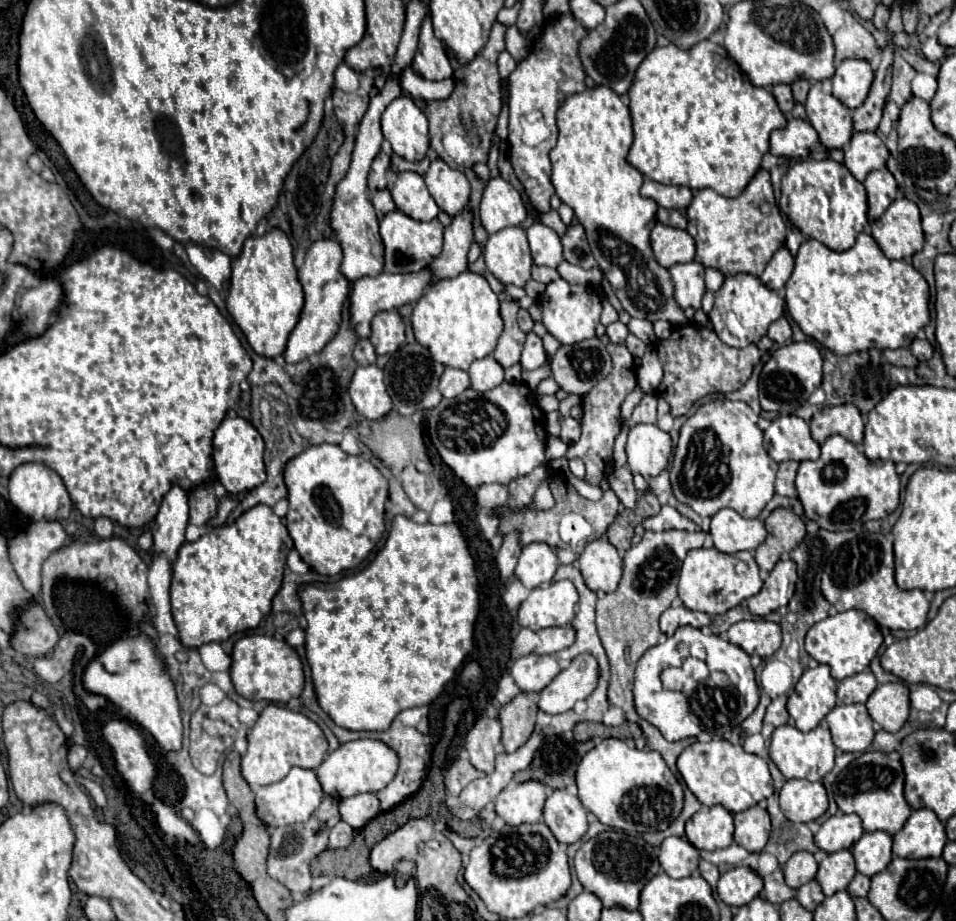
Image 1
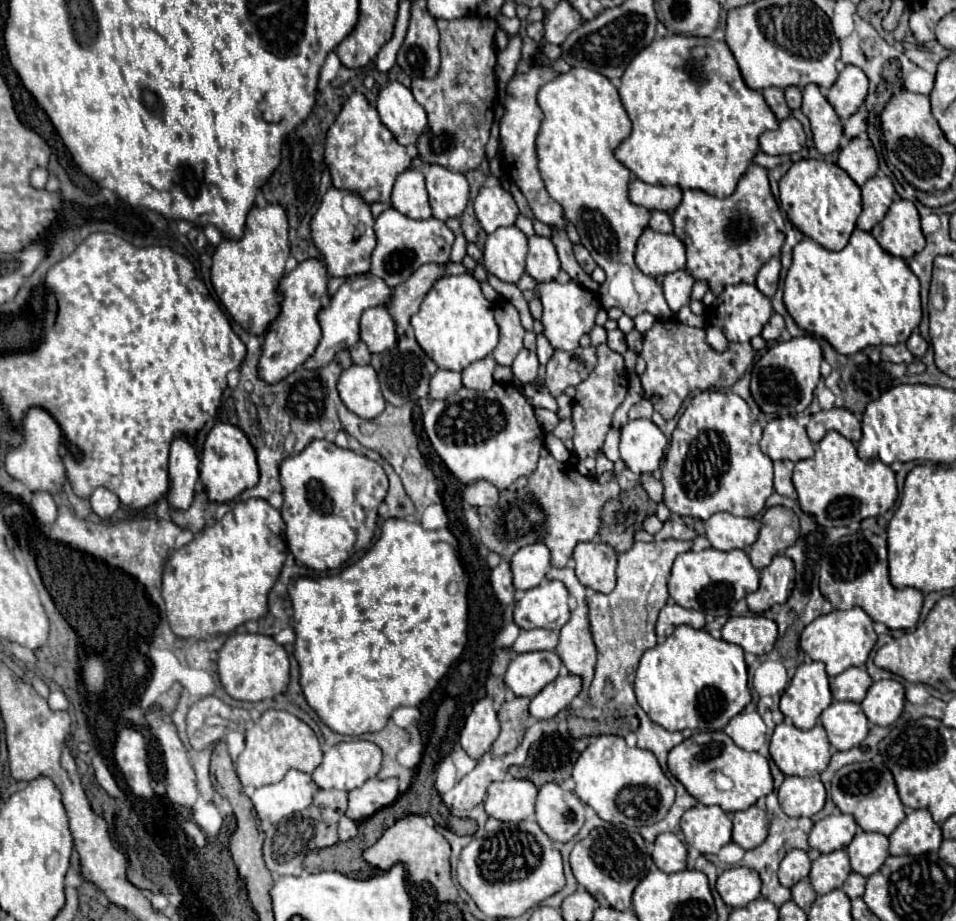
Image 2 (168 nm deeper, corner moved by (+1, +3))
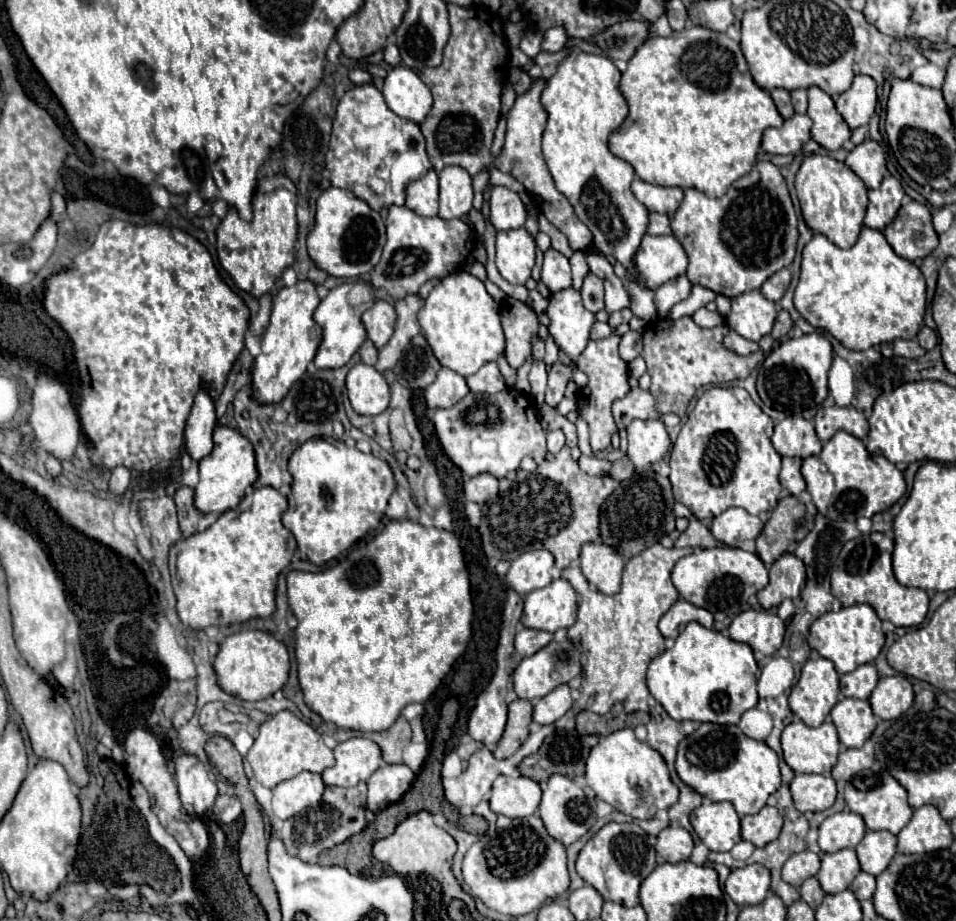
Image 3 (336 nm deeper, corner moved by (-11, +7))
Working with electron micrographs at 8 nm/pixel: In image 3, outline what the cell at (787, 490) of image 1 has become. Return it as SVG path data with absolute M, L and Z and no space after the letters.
M783 458L779 482L793 496L799 496L805 490L805 480L801 476L801 458Z

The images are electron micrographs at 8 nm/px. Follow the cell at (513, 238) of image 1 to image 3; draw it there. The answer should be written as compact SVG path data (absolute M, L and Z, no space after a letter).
M525 228L497 232L497 270L509 284L525 284L535 266L535 240Z

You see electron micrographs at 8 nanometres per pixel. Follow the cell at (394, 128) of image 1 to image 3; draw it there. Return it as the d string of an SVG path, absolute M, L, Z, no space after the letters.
M399 64L389 70L383 84L383 96L387 106L401 118L411 122L423 122L433 106L433 98L423 80L407 66Z

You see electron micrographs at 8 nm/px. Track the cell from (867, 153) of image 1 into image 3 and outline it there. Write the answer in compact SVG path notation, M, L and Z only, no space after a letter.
M867 138L863 144L855 146L845 164L863 180L863 184L867 188L877 188L883 180L883 176L887 174L887 168L885 168L885 154L883 154L883 148L873 142L871 138Z

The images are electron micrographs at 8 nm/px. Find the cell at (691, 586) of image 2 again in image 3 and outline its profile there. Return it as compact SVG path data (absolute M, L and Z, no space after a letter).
M717 546L707 550L695 550L693 554L681 558L673 572L671 580L681 598L693 602L695 606L705 606L709 612L725 612L727 616L737 616L745 610L745 604L751 594L757 594L761 588L769 584L767 568L763 566L757 554L745 552L741 548Z

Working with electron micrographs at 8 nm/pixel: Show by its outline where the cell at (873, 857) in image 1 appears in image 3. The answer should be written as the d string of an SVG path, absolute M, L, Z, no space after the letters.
M869 830L855 850L857 850L861 870L877 876L889 866L891 858L895 856L897 838L887 830L879 830L879 832Z

